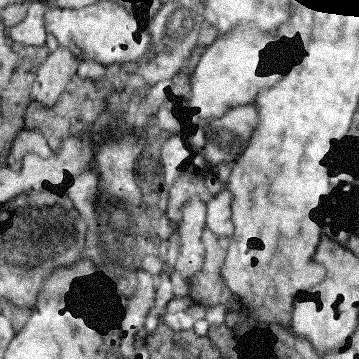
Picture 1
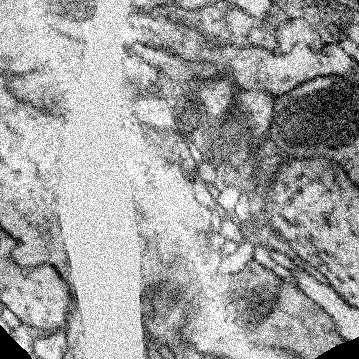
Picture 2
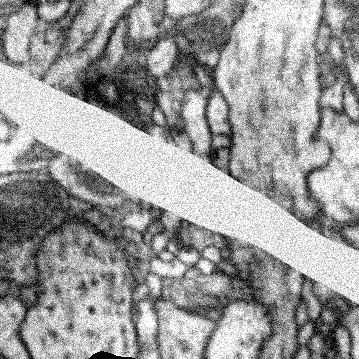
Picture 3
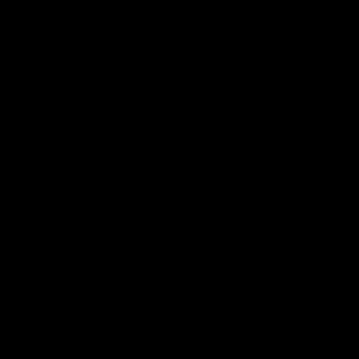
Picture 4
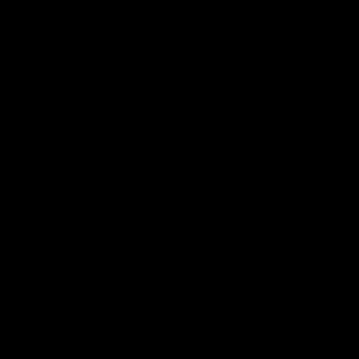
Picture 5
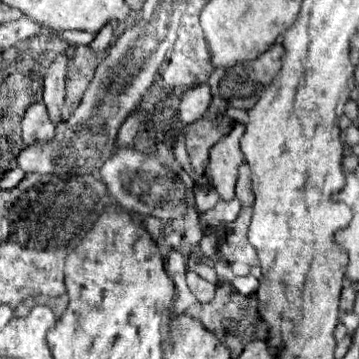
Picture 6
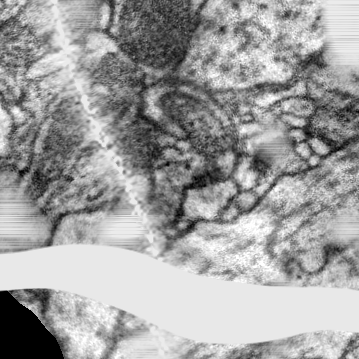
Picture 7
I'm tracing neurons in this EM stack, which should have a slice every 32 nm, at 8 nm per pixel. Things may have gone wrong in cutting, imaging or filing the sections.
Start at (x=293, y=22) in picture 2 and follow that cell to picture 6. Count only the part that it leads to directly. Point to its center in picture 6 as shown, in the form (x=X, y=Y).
(x=37, y=125)

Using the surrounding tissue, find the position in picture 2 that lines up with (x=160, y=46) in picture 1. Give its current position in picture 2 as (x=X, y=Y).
(x=86, y=8)

